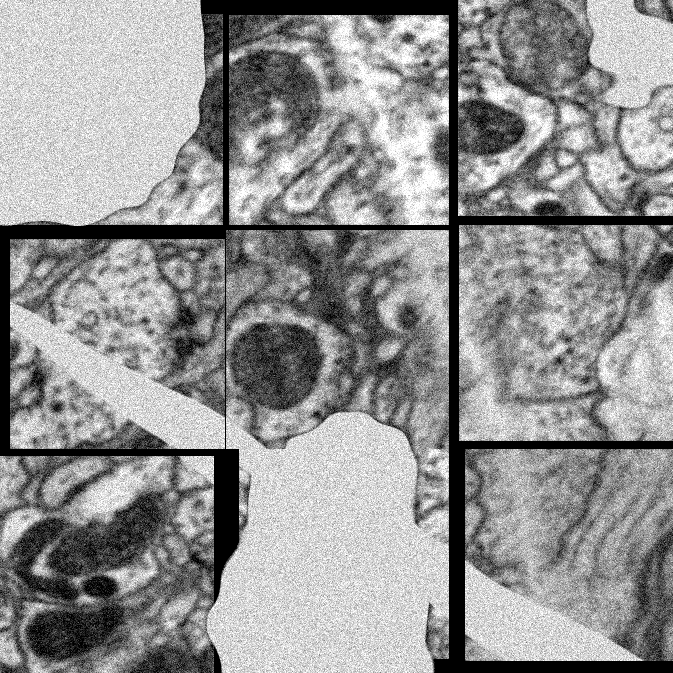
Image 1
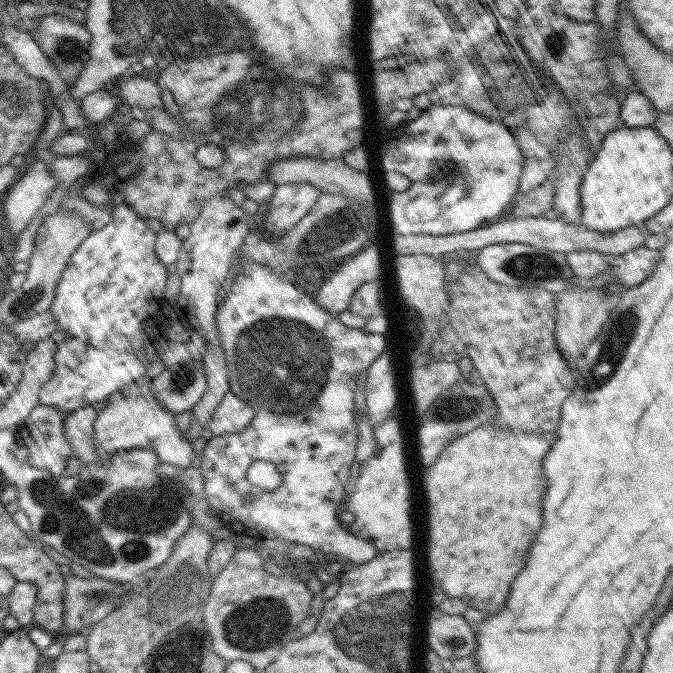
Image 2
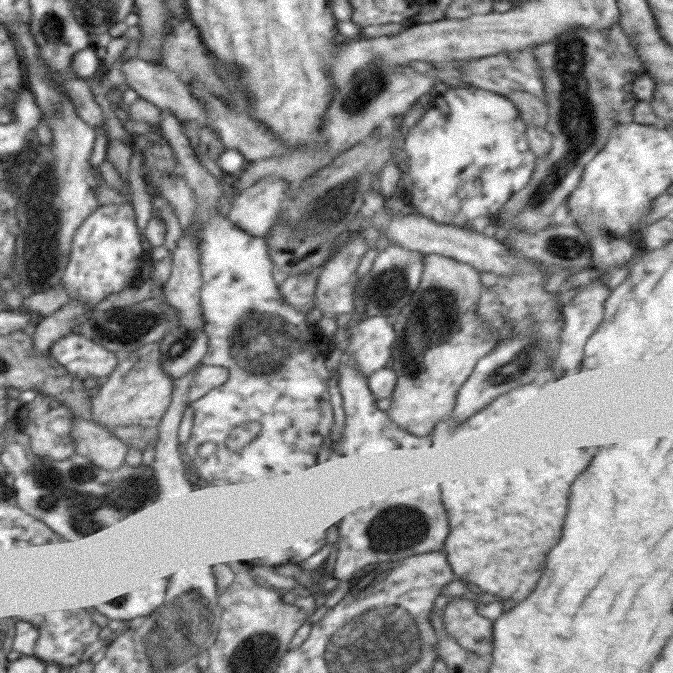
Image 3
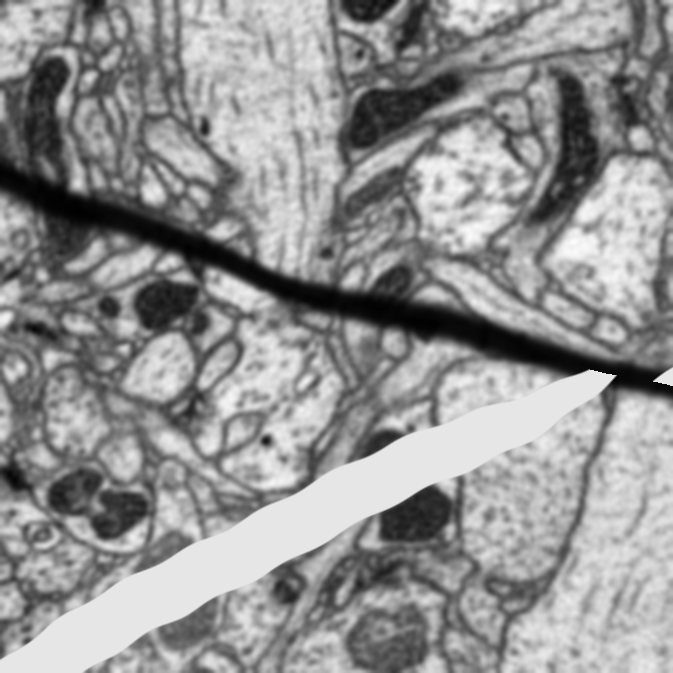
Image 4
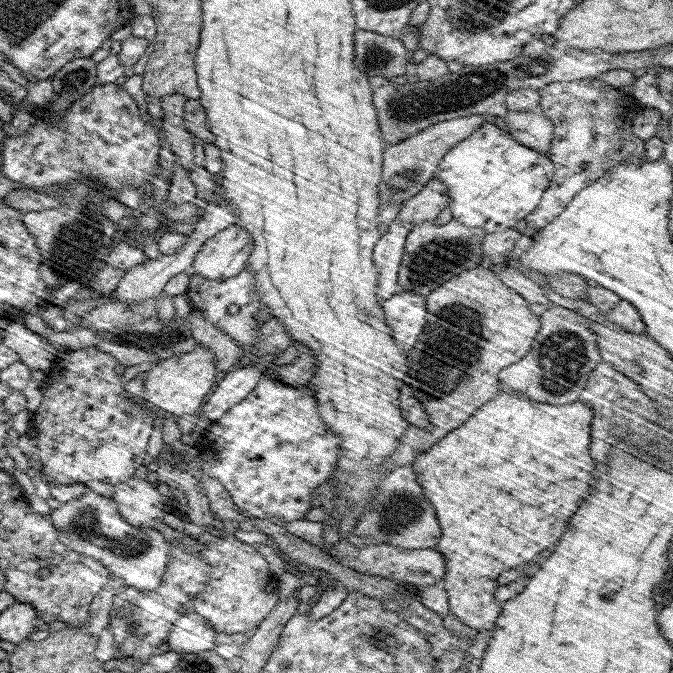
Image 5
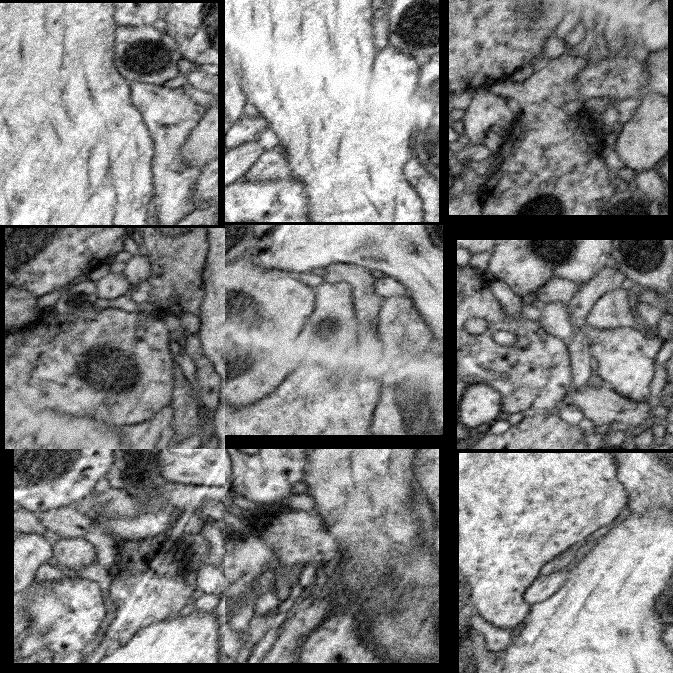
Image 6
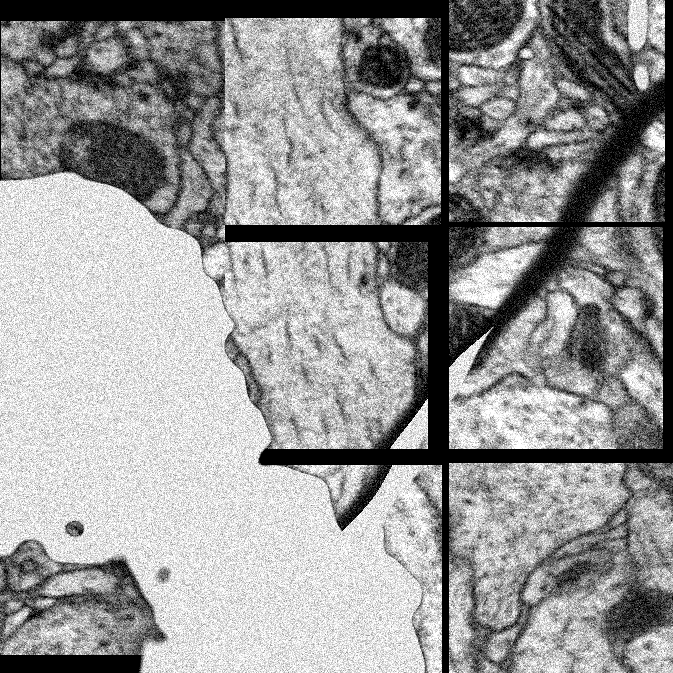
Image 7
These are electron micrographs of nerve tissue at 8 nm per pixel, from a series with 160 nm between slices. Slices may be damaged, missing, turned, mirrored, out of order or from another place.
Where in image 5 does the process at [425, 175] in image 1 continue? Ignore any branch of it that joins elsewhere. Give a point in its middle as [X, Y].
[493, 183]

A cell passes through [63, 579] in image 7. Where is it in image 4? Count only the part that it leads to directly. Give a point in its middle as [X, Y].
[228, 668]

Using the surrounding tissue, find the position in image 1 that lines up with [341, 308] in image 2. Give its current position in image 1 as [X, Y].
[332, 309]

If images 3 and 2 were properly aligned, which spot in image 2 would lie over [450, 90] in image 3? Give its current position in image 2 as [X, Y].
[436, 117]

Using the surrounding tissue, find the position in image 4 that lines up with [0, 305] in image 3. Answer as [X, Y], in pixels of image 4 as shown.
[13, 280]

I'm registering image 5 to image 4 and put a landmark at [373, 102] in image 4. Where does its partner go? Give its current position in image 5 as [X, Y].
[389, 98]

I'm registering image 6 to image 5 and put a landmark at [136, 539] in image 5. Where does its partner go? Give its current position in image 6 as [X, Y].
[601, 333]

